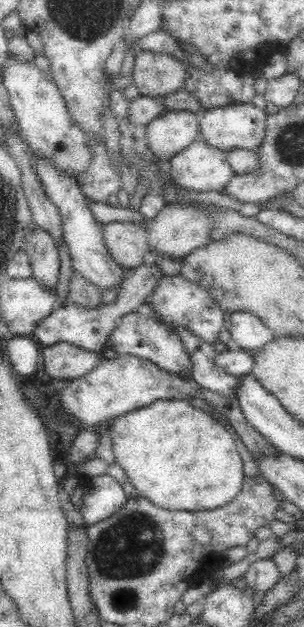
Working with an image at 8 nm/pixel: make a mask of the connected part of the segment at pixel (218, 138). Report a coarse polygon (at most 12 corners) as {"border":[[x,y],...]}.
{"border":[[251,102],[205,110],[200,139],[258,151],[267,112]]}

